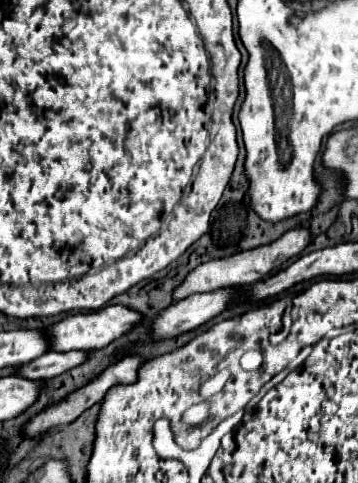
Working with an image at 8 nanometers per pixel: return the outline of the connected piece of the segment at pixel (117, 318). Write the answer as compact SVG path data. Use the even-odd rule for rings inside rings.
M105 306L97 312L89 314L73 314L67 316L65 320L57 322L55 326L47 328L49 338L51 338L51 350L55 352L69 352L69 350L99 350L109 346L113 340L121 338L127 334L133 326L137 326L143 320L143 316L137 310L127 310L127 306Z

